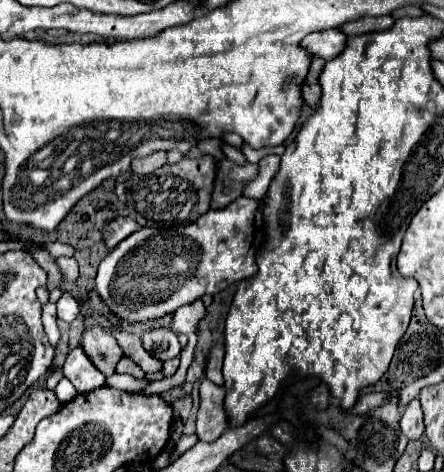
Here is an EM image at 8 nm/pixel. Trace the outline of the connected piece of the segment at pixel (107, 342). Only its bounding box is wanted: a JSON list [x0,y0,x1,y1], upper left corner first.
[79,326,123,376]

